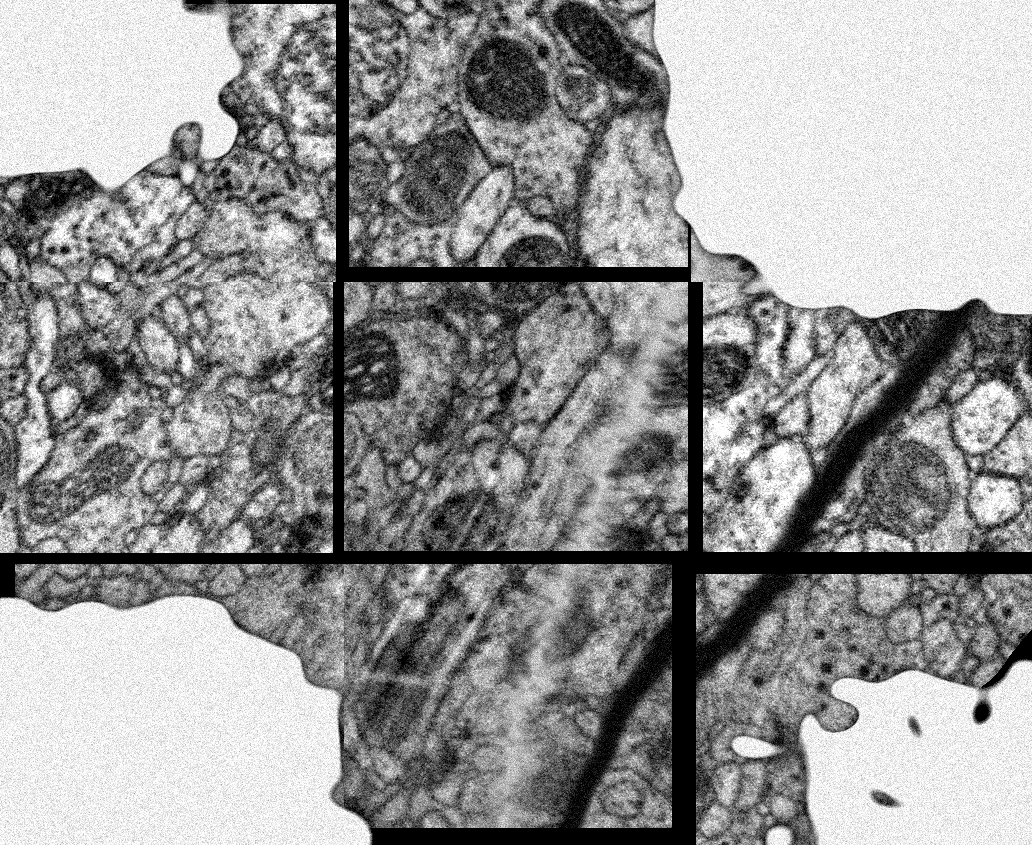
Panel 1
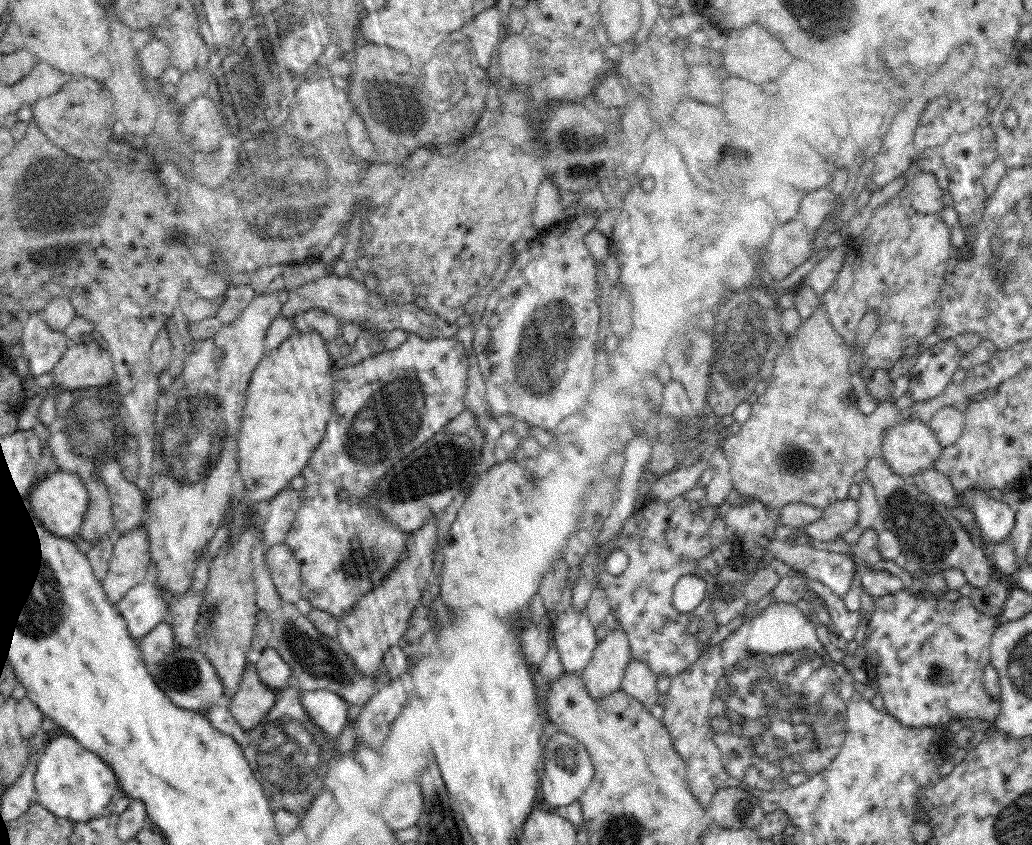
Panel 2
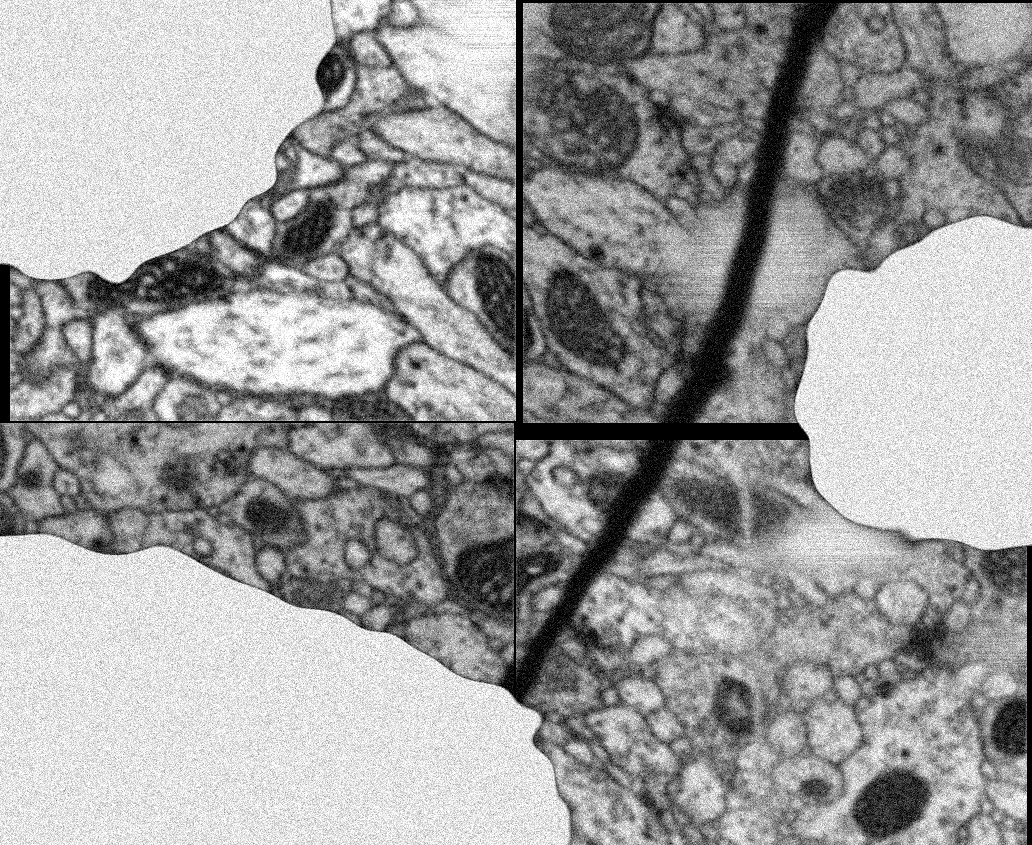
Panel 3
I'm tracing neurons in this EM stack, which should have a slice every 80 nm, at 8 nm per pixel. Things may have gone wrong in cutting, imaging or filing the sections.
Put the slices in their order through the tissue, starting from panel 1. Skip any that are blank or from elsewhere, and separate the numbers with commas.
1, 3, 2

